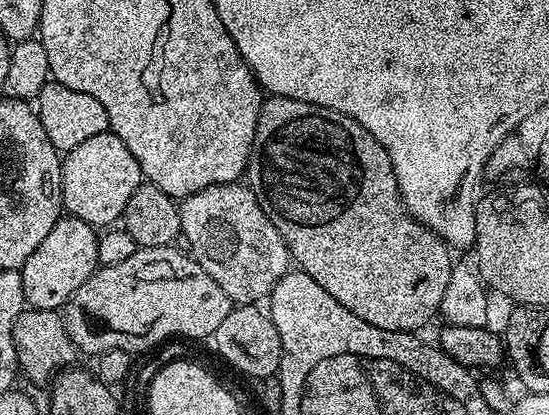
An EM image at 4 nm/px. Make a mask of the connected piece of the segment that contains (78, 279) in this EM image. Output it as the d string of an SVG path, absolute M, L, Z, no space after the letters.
M63 215L40 242L40 247L28 255L20 270L22 275L22 299L32 309L61 310L70 296L99 268L98 233L95 226Z

